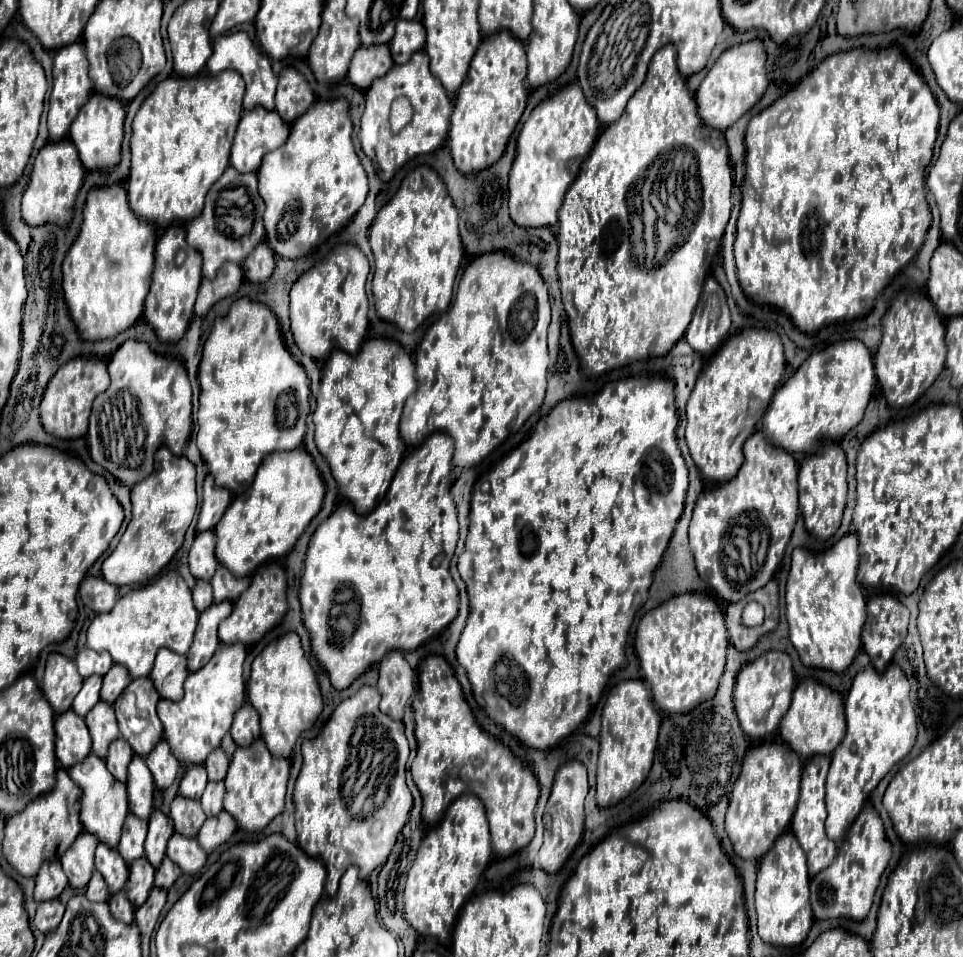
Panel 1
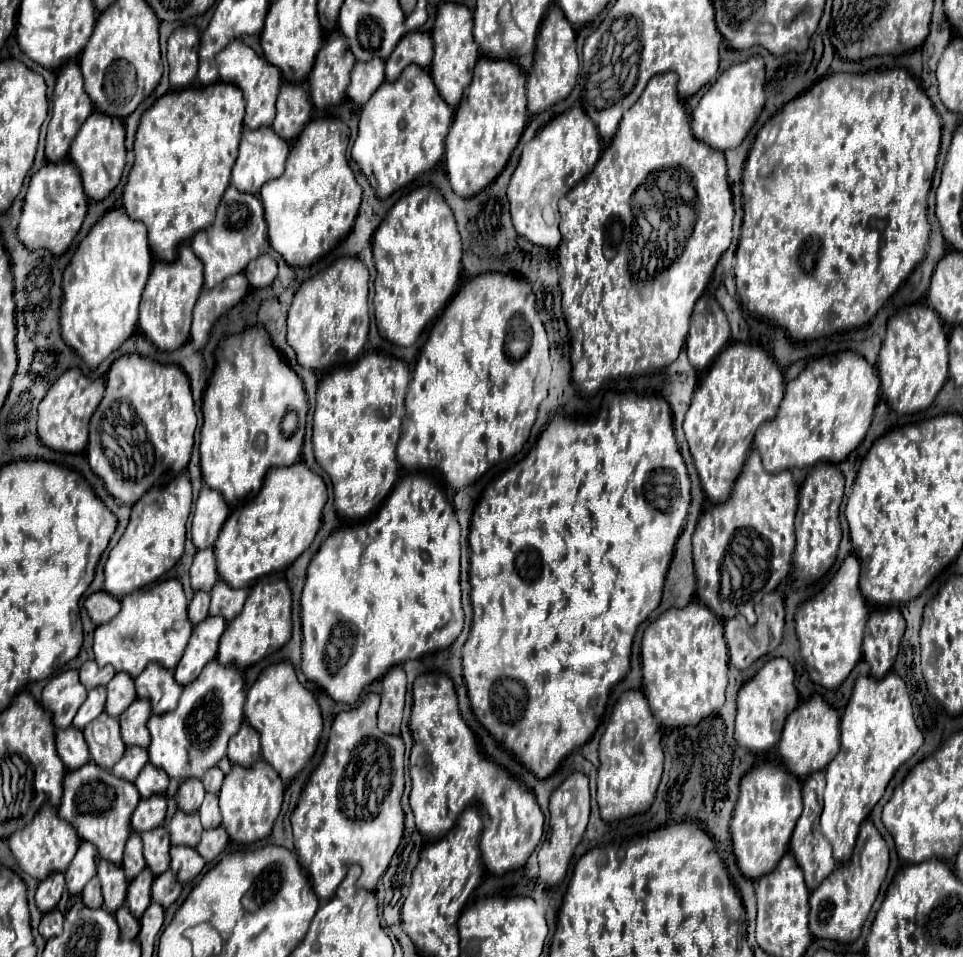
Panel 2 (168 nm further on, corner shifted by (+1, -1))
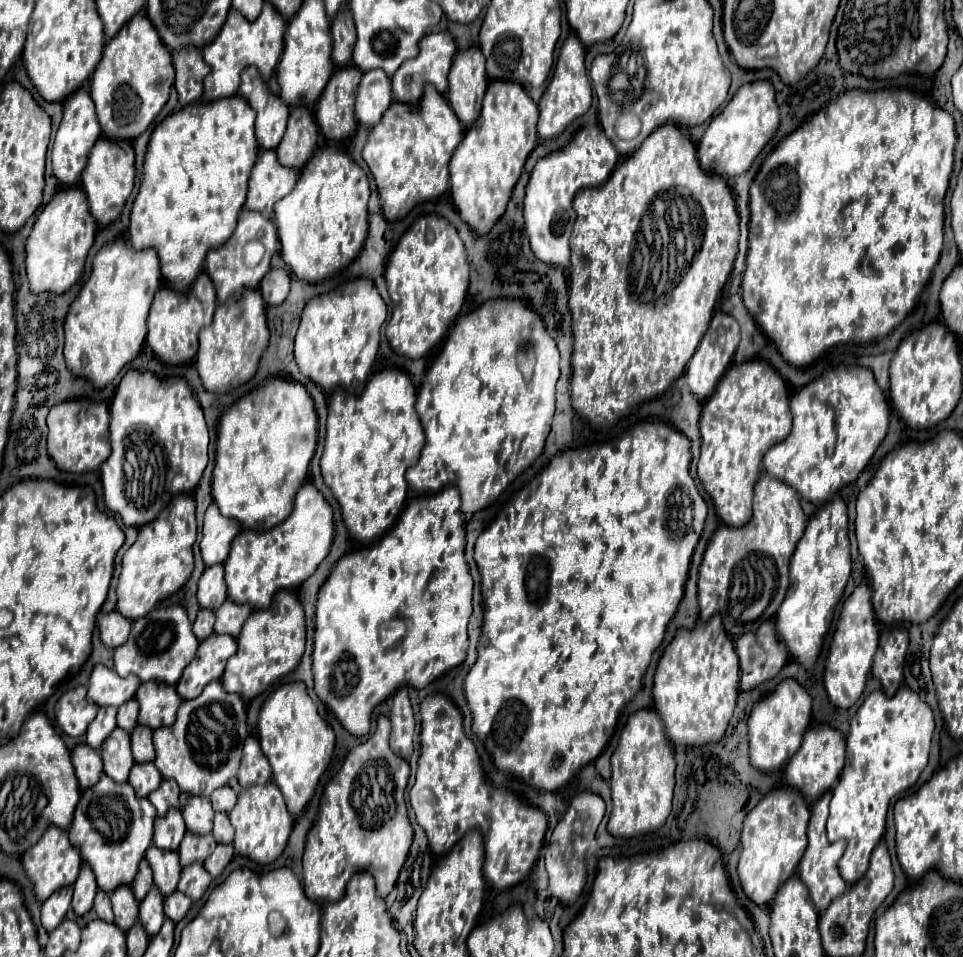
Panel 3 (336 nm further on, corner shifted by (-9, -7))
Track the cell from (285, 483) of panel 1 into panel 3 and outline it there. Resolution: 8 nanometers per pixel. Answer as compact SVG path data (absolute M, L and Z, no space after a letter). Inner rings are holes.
M304 482L296 494L292 514L268 532L244 530L234 538L228 560L224 562L228 598L236 604L250 604L256 610L270 606L278 590L302 586L328 556L334 538L332 508L312 482Z

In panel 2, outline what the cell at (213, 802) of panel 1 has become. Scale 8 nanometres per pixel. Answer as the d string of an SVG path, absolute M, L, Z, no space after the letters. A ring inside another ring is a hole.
M206 794L200 810L198 810L204 828L216 828L220 826L220 804L216 794Z

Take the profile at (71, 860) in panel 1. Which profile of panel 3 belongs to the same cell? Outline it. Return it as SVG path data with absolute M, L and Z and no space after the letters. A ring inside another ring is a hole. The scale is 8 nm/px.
M82 866L78 880L74 882L74 898L72 898L72 908L78 916L84 916L86 912L90 912L96 892L98 892L98 886L96 886L94 872L90 870L90 866Z

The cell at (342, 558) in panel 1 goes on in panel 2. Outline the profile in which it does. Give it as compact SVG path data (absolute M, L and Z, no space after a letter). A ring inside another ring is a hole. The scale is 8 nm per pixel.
M414 472L406 474L396 488L388 494L388 500L384 500L382 508L368 520L356 522L352 526L344 526L334 530L320 546L320 550L312 556L308 564L306 584L302 590L302 632L304 632L304 644L302 644L302 672L308 680L324 686L328 696L336 702L354 704L360 698L360 692L366 684L370 684L376 678L382 678L392 666L402 664L404 660L420 658L426 652L434 652L440 648L450 646L456 636L460 634L464 624L464 612L460 604L460 524L454 514L454 506L446 496L444 486L434 474L426 472Z

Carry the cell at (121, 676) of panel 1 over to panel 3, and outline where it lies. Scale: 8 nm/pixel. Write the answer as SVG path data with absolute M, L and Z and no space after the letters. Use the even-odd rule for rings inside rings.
M132 698L124 706L118 708L118 726L122 730L130 732L130 730L134 730L136 724L138 724L138 700Z

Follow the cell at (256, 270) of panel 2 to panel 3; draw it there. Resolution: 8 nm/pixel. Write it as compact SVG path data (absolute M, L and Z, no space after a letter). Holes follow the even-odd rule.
M270 270L262 282L260 282L260 294L264 296L266 304L270 306L278 306L286 300L288 292L290 292L290 274L288 270Z

